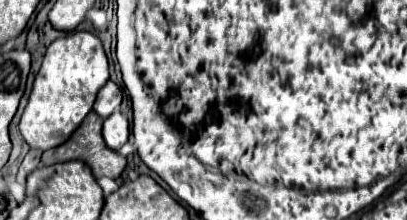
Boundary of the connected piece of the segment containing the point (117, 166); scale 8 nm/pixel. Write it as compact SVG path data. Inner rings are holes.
M90 112L80 128L64 144L42 154L42 164L46 166L68 160L86 162L96 178L118 178L126 168L126 158L104 144L102 118L96 112Z

